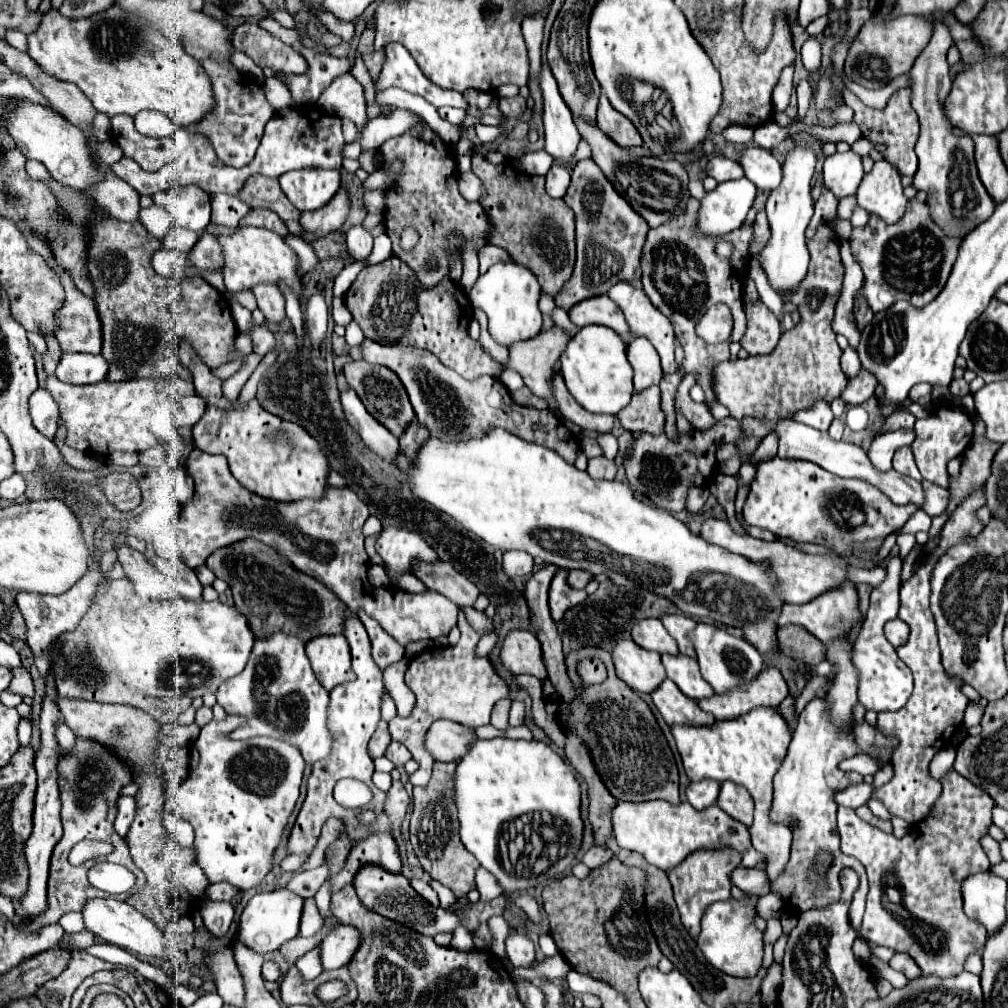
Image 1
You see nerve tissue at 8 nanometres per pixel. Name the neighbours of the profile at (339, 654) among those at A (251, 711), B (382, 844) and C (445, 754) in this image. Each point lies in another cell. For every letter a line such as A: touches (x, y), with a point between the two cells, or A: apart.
A: touches (313, 670)
B: apart
C: apart

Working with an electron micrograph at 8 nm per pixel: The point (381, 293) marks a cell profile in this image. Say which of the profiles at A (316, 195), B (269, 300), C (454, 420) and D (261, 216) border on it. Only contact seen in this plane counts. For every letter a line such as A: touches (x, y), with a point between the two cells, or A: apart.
A: apart
B: apart
C: touches (435, 357)
D: apart

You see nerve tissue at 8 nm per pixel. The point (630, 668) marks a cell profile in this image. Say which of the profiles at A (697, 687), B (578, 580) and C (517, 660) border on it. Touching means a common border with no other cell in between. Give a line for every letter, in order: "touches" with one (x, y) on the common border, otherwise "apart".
A: touches (663, 666)
B: apart
C: apart

